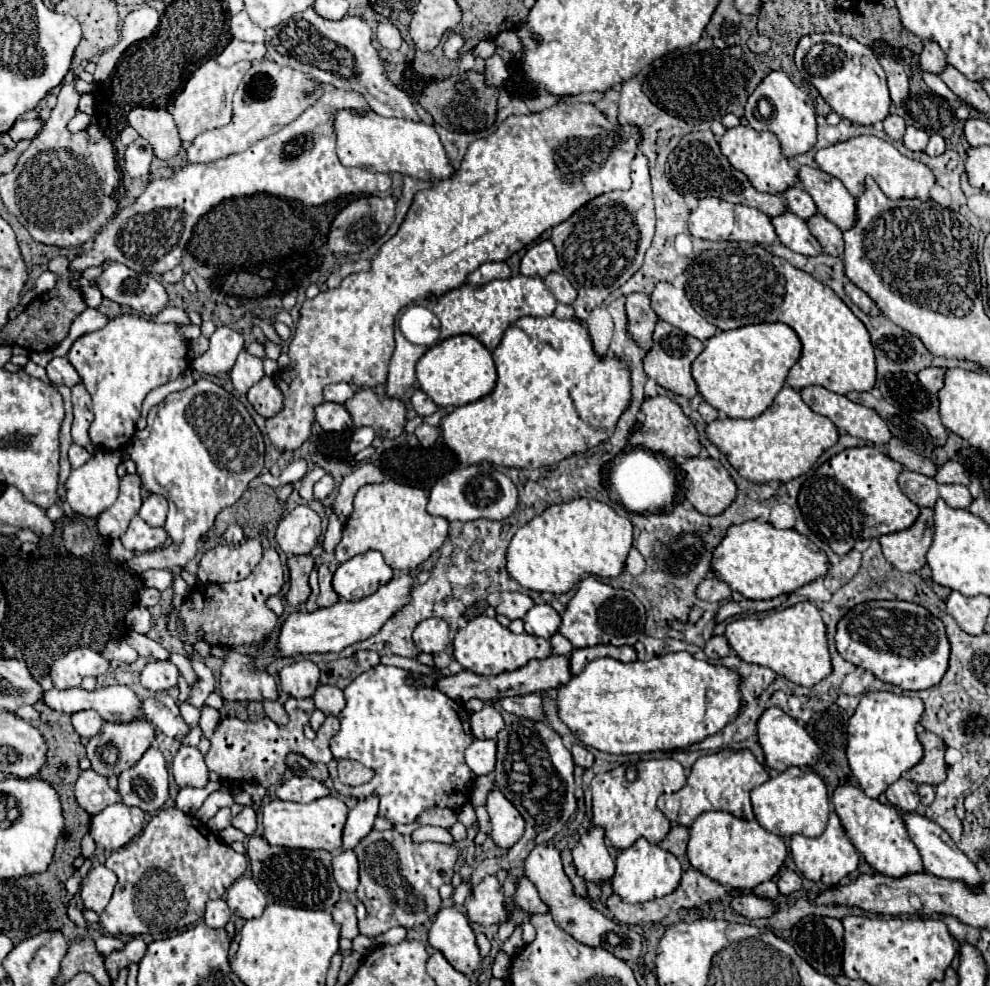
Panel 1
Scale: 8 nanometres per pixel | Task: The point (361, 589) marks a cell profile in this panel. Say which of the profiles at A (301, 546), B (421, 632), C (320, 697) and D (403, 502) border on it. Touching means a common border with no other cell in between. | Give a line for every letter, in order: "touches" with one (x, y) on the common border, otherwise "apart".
A: apart
B: apart
C: apart
D: touches (368, 551)

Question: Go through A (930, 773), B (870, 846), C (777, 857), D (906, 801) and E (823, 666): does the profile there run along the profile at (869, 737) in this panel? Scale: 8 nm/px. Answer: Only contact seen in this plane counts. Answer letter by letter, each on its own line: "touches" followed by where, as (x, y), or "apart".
A: touches (923, 753)
B: touches (868, 795)
C: apart
D: touches (893, 783)
E: apart

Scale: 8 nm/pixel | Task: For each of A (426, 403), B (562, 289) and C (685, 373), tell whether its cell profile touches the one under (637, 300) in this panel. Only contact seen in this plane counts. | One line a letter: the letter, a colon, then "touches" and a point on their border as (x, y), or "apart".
A: apart
B: apart
C: touches (652, 336)

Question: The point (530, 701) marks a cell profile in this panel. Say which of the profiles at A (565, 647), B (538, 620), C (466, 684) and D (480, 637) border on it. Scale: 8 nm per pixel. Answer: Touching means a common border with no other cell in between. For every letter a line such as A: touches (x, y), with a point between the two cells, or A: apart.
A: apart
B: apart
C: touches (517, 695)
D: apart

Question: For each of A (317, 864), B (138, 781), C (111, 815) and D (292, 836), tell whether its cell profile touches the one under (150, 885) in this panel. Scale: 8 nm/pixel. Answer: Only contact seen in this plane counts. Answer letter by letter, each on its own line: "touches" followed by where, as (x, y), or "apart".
A: touches (248, 861)
B: touches (156, 811)
C: touches (131, 840)
D: apart

